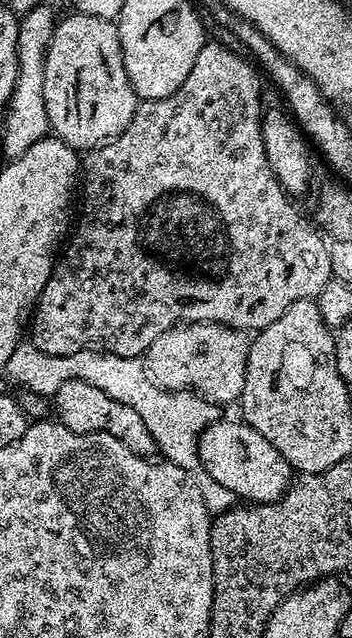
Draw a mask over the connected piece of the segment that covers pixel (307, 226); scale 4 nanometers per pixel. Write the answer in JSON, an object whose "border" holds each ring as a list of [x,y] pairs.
{"border":[[[205,44],[195,59],[195,67],[191,67],[191,75],[183,79],[175,92],[163,99],[141,101],[125,130],[104,145],[96,146],[86,156],[90,156],[86,161],[84,158],[83,188],[79,193],[81,214],[78,217],[76,214],[73,238],[71,233],[31,313],[31,341],[39,351],[52,357],[70,357],[80,349],[92,347],[94,350],[114,353],[120,357],[140,358],[148,354],[151,343],[155,343],[155,339],[159,339],[163,331],[178,323],[212,323],[224,325],[233,331],[260,331],[275,323],[275,319],[279,319],[279,315],[283,315],[283,311],[291,307],[291,303],[317,299],[327,287],[333,277],[329,245],[321,238],[322,230],[312,220],[301,221],[296,207],[289,202],[292,201],[290,194],[281,188],[277,176],[269,166],[261,134],[261,81],[257,78],[258,70],[246,61],[236,57],[225,45]]]}

